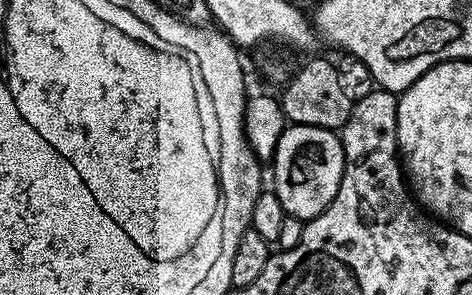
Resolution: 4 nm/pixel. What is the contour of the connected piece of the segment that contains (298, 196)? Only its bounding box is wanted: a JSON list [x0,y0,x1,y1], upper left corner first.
[270,123,344,222]

